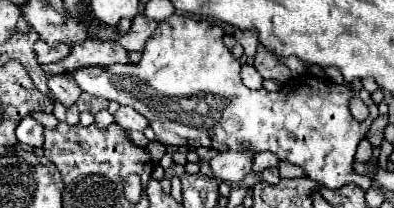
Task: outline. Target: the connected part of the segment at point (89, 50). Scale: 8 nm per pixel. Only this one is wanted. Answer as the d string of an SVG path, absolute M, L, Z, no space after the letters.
M81 41L81 45L73 47L73 53L59 63L45 65L43 71L47 75L59 75L63 71L75 71L79 67L89 67L89 65L113 65L113 63L129 63L127 59L127 49L117 45L115 41Z

